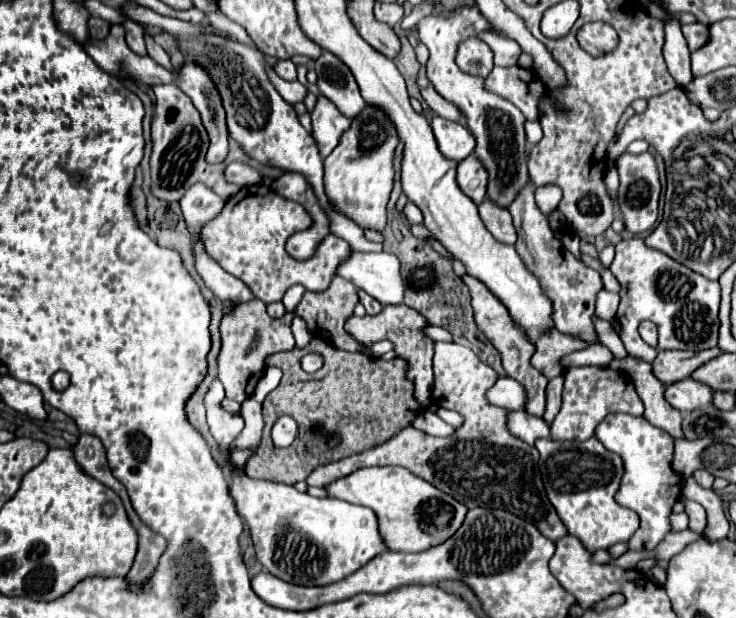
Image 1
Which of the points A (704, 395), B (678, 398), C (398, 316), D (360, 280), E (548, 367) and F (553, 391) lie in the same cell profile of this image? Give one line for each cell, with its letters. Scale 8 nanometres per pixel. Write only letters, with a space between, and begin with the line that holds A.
A B
C
D
E
F

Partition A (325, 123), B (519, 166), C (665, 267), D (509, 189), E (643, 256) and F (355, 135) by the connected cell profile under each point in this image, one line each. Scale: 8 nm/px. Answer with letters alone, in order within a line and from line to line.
A
B D
C E
F

